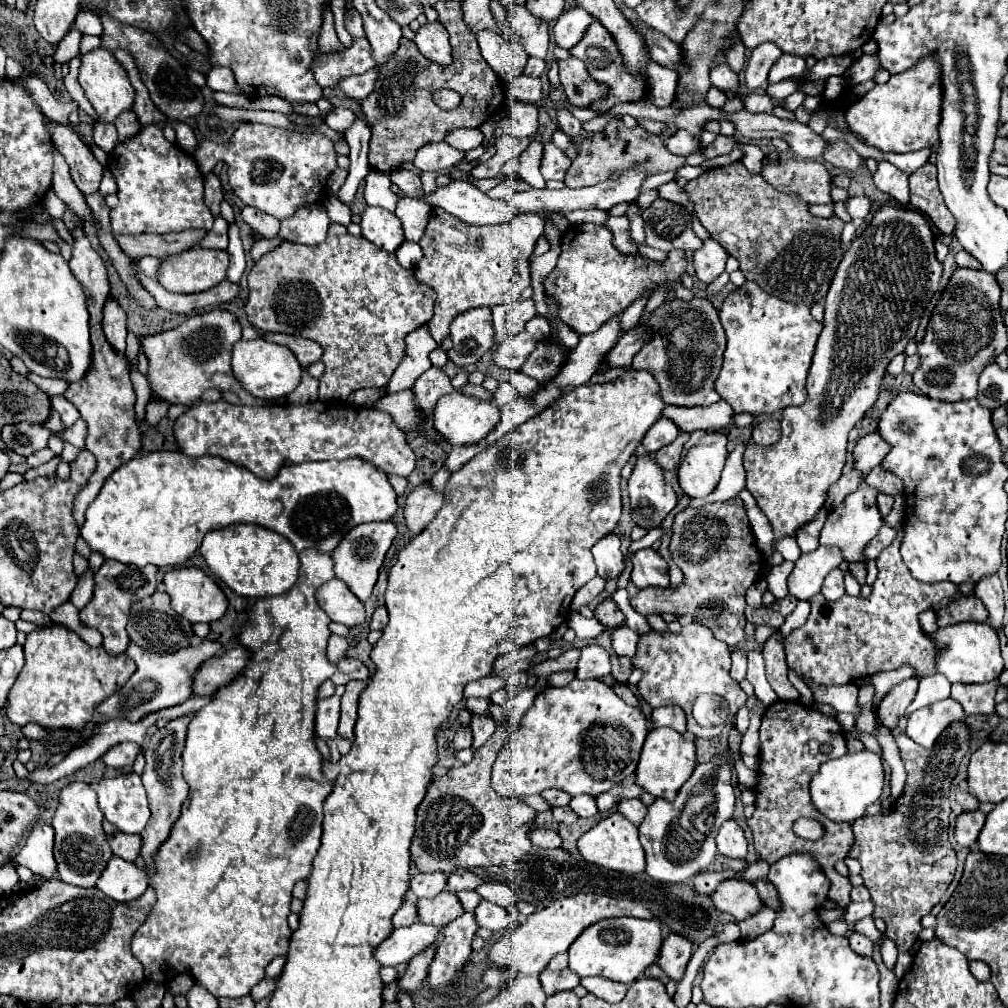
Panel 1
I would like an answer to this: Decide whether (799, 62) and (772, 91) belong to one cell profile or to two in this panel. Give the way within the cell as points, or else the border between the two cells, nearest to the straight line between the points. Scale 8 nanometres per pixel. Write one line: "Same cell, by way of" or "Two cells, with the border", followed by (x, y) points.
Two cells, with the border (768, 84), (775, 84), (779, 81), (782, 81), (783, 79), (790, 79), (793, 77), (796, 77), (798, 80)

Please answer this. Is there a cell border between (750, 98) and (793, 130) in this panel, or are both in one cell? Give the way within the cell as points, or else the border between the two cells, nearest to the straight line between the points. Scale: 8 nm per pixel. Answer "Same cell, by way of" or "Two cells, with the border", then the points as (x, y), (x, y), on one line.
Two cells, with the border (744, 108), (747, 111), (750, 111), (751, 113), (772, 114)

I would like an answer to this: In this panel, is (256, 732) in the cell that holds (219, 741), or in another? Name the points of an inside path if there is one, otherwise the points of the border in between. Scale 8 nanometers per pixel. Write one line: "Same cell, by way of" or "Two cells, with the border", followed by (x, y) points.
Same cell, by way of (239, 733)

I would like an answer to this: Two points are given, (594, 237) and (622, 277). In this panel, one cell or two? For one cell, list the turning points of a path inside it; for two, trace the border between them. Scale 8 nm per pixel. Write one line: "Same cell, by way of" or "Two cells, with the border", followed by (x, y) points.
Same cell, by way of (601, 270)

